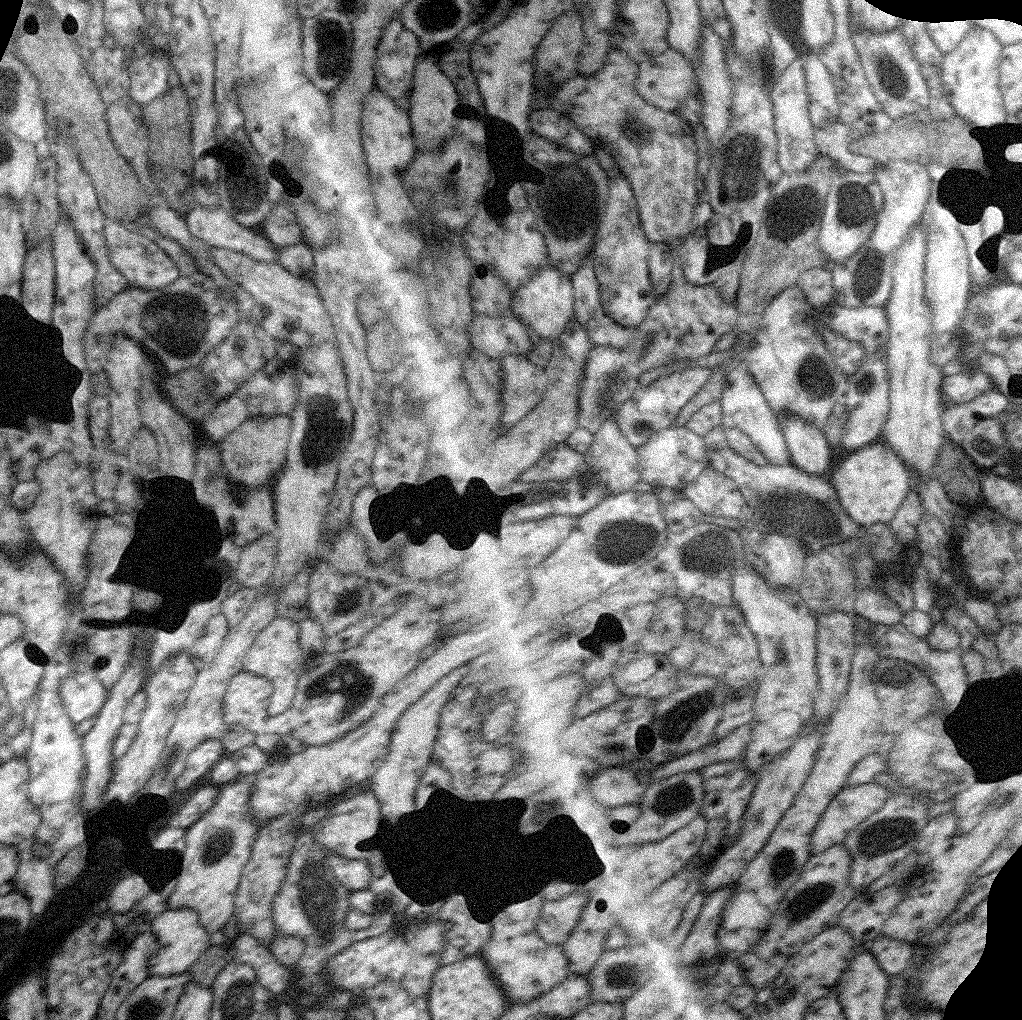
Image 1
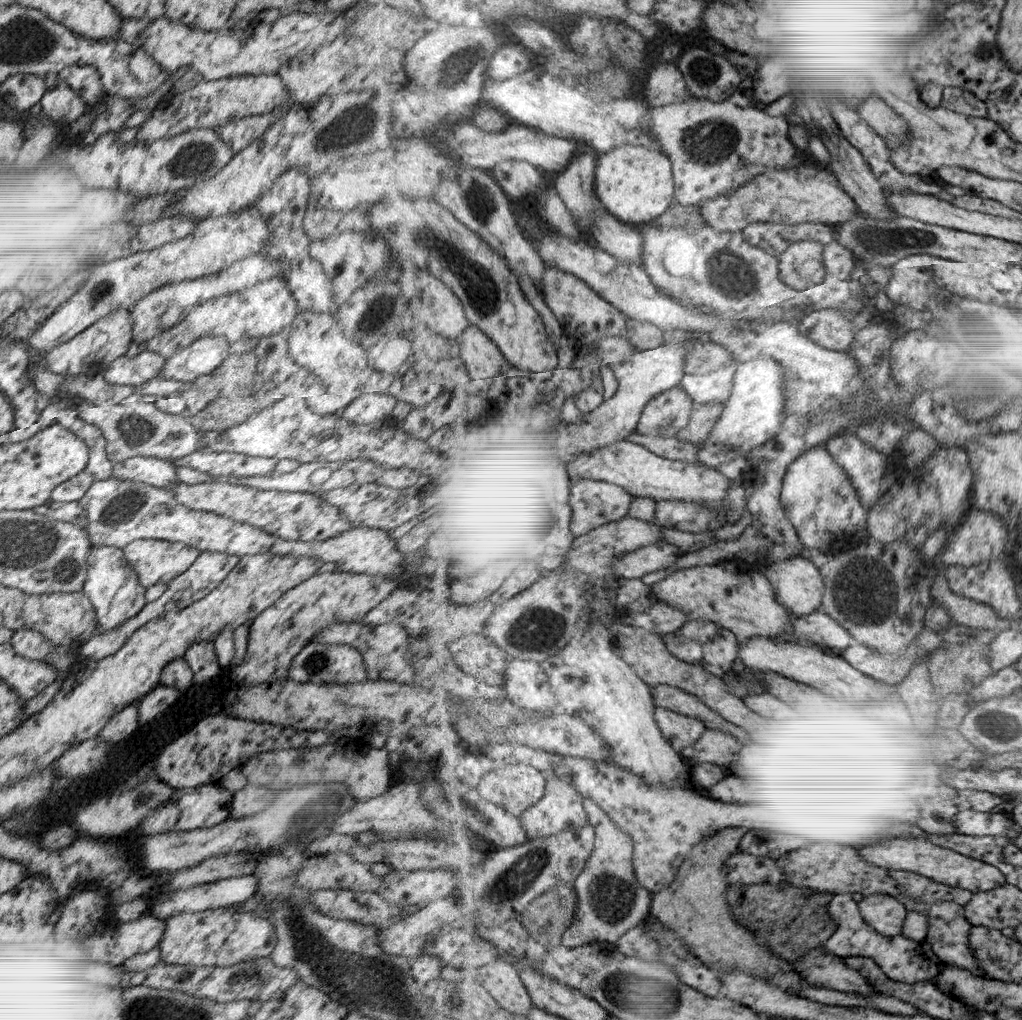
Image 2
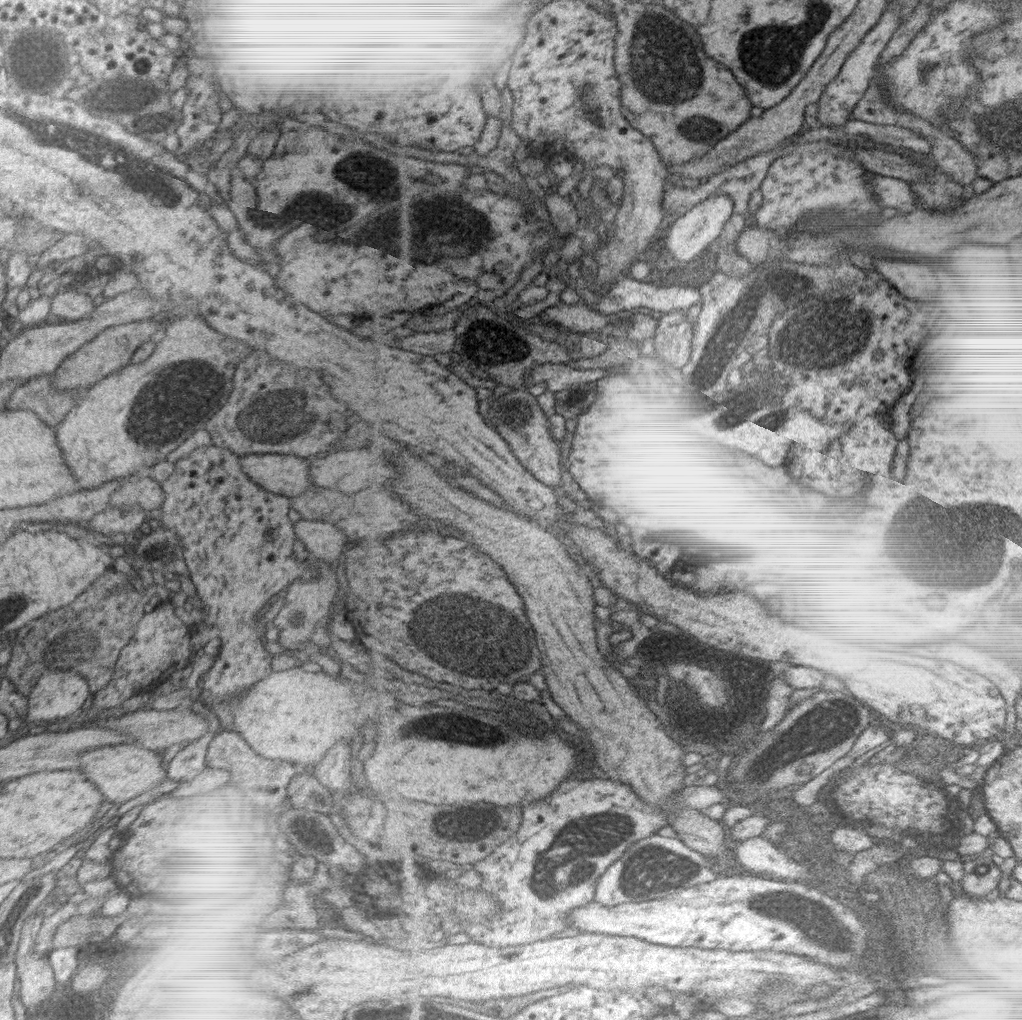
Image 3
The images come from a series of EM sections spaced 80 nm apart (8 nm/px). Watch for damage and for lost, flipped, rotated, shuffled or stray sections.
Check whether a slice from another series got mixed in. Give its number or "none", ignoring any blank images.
3

